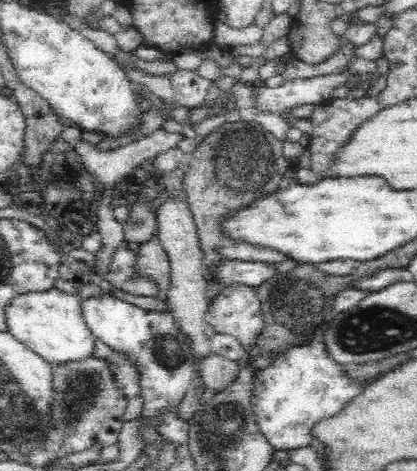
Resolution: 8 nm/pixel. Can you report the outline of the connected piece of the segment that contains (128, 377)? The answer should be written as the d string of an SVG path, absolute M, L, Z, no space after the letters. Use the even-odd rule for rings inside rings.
M95 338L94 343L93 355L106 359L111 363L113 378L118 389L122 390L122 393L126 394L130 400L140 395L141 371L135 361L129 355L112 349L101 339Z

